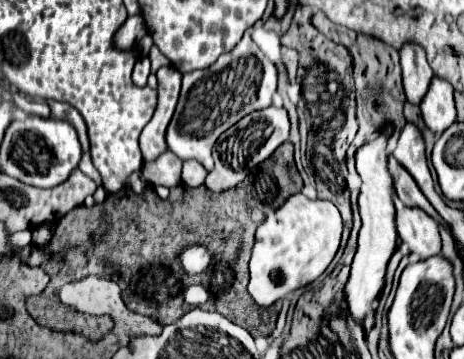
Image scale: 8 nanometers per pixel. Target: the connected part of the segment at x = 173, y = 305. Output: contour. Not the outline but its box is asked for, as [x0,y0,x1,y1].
[25,141,303,341]

